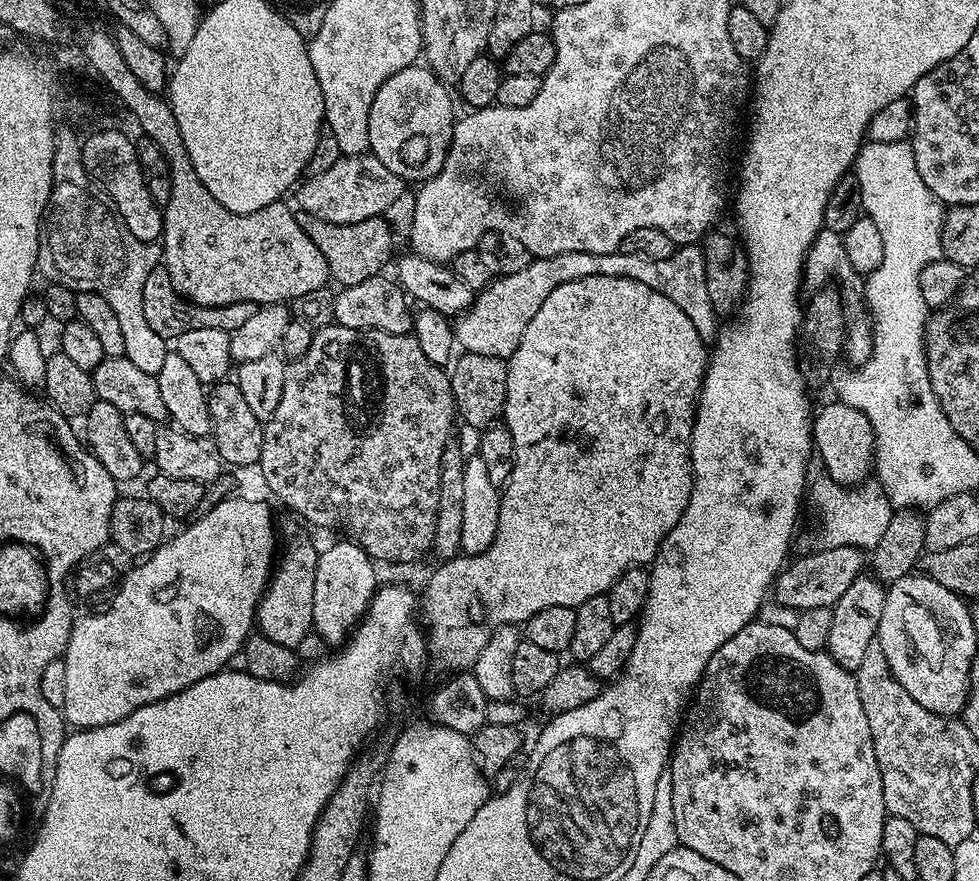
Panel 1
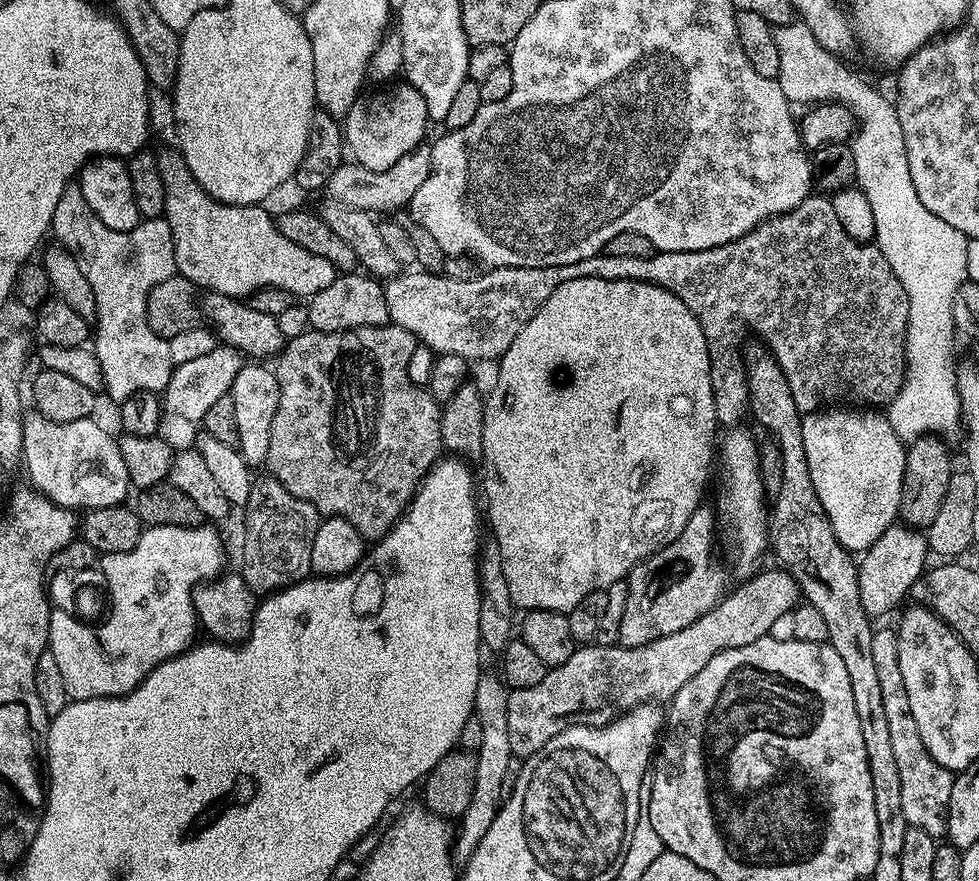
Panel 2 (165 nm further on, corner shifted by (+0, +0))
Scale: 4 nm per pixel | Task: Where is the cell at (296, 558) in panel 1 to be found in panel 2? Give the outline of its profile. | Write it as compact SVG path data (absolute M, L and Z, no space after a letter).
M270 474L257 475L250 486L244 512L244 561L238 571L246 586L257 594L271 594L289 588L313 575L310 550L318 523L318 513L310 502L294 498L282 482Z

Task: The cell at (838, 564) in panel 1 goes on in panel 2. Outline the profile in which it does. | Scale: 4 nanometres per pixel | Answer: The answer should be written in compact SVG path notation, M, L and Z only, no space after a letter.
M779 567L759 572L753 580L746 581L733 592L731 589L720 603L702 614L698 622L690 622L690 626L678 630L678 634L666 634L666 638L633 648L602 646L595 642L586 644L577 647L566 662L548 669L546 678L542 678L538 686L511 689L506 723L513 757L532 756L542 750L554 734L576 724L602 728L640 704L671 701L676 692L714 658L714 654L747 646L769 635L774 622L801 603L802 593L795 578Z

